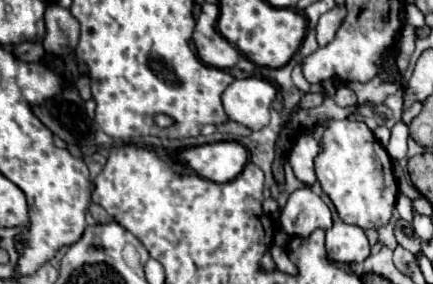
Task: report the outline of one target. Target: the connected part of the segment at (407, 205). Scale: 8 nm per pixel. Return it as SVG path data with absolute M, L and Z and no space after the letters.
M399 193L399 197L397 197L397 211L399 211L403 221L411 221L411 217L413 217L411 199L407 195L403 195L403 193Z

